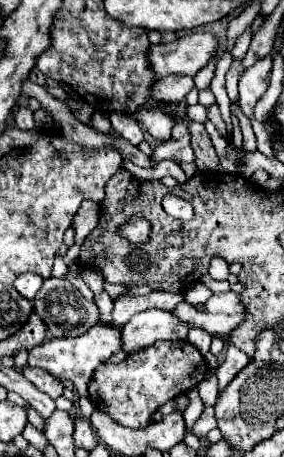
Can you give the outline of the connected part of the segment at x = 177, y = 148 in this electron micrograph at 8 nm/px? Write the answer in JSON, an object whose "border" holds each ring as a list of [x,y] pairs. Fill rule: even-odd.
{"border":[[[181,121],[173,127],[173,135],[169,141],[153,147],[153,153],[149,155],[149,159],[153,159],[153,163],[165,161],[165,159],[175,161],[175,163],[193,163],[195,155],[193,155],[189,141],[191,139],[189,139],[189,131],[187,131],[187,123]]]}

